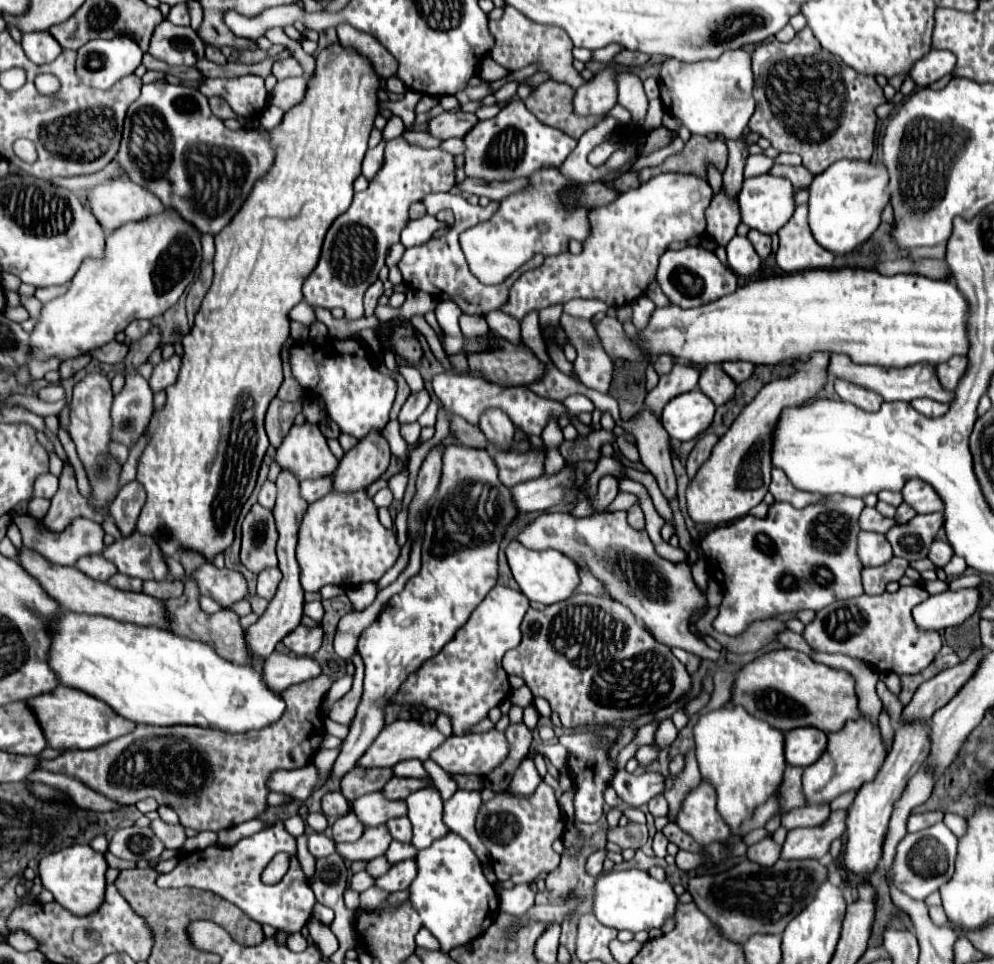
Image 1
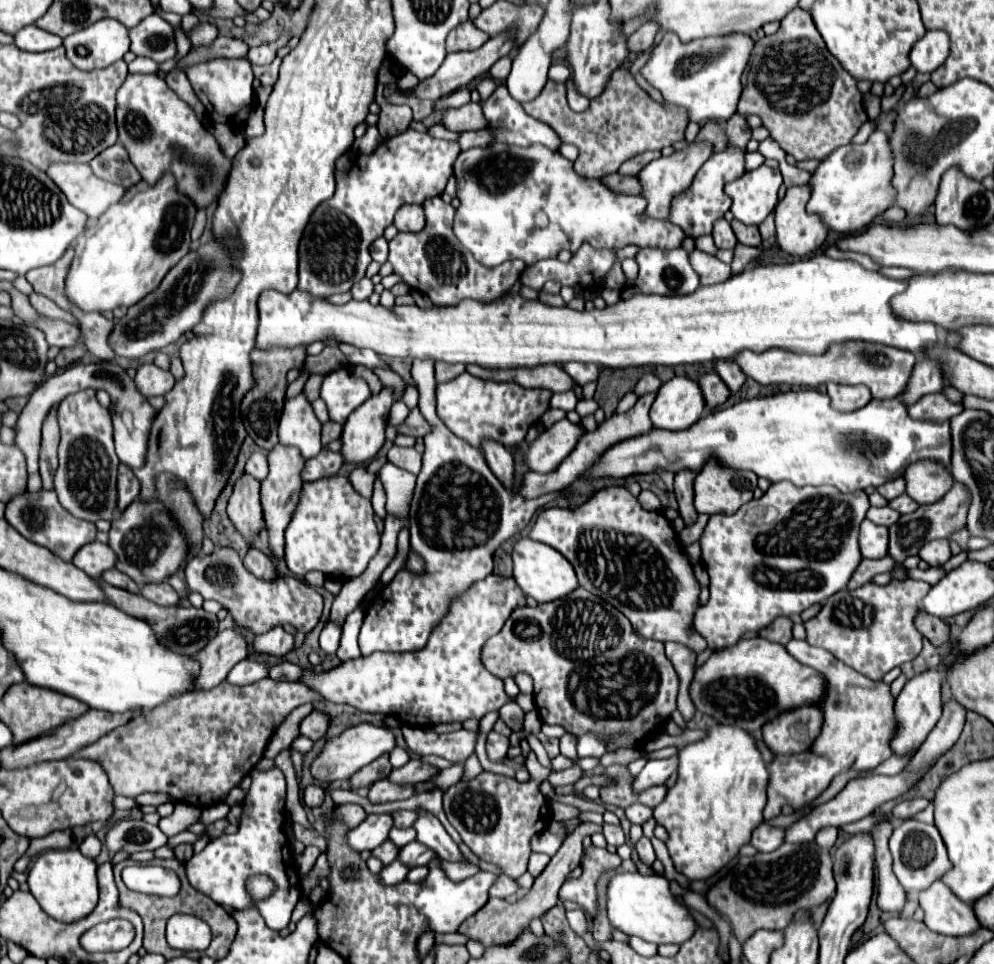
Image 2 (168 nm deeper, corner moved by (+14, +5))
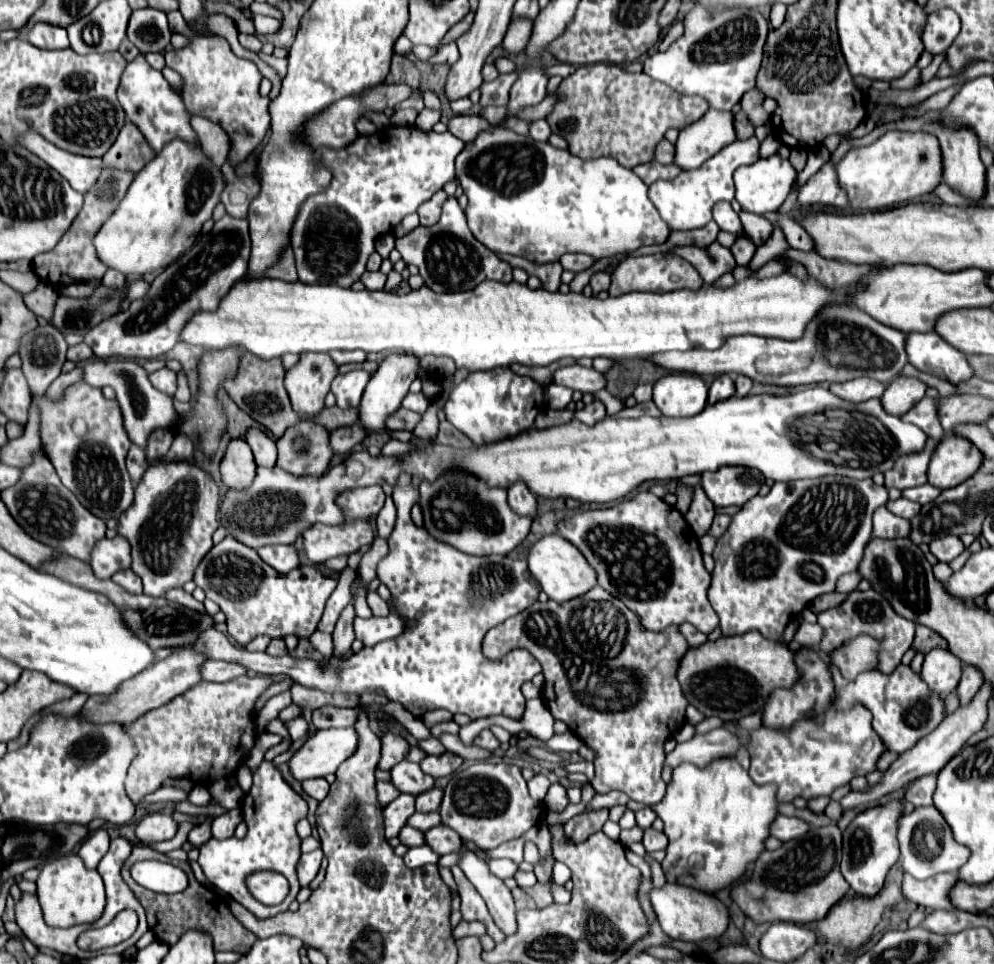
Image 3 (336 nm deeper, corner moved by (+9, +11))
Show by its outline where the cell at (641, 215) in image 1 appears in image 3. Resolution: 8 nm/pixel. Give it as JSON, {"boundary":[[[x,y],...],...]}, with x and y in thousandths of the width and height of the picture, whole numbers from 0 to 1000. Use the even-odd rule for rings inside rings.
{"boundary":[[[713,112],[701,127],[683,137],[683,145],[679,149],[679,168],[687,176],[703,174],[705,168],[713,166],[727,151],[739,145],[741,141],[737,131],[737,116]]]}

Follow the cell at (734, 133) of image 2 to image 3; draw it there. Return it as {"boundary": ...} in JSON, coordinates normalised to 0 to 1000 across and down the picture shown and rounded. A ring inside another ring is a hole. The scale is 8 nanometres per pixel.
{"boundary":[[[764,91],[749,95],[749,100],[745,102],[745,110],[754,120],[754,124],[758,127],[758,131],[766,131],[774,124],[774,118],[768,114],[768,104],[770,104],[770,98]]]}

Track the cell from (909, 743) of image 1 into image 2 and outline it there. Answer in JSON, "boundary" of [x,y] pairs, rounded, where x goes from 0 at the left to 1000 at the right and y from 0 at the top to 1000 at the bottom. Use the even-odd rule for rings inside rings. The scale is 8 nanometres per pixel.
{"boundary":[[[934,695],[930,699],[920,701],[918,705],[913,705],[911,712],[907,714],[905,722],[899,728],[901,755],[899,755],[899,761],[897,761],[897,768],[895,768],[899,784],[911,784],[911,782],[920,780],[930,770],[930,766],[938,757],[938,753],[942,753],[946,741],[948,741],[946,701],[942,699],[942,695]]]}

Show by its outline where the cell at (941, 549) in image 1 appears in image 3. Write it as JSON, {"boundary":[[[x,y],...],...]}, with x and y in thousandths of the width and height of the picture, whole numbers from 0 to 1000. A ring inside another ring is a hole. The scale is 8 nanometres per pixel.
{"boundary":[[[949,556],[949,558],[943,558],[935,564],[937,573],[943,577],[945,583],[957,583],[959,579],[963,579],[971,566],[969,562],[965,560],[965,556]]]}

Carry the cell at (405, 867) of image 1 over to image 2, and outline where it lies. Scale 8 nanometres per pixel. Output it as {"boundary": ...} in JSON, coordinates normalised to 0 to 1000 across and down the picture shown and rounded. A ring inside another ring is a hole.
{"boundary":[[[412,873],[406,880],[402,880],[400,892],[404,896],[408,896],[410,900],[419,900],[419,898],[429,898],[429,894],[433,894],[439,886],[431,880],[427,880],[423,873]]]}

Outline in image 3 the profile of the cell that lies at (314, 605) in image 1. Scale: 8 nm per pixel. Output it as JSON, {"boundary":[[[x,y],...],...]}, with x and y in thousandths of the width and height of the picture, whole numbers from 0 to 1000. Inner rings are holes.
{"boundary":[[[226,556],[226,560],[208,573],[196,593],[194,604],[210,622],[220,627],[222,635],[228,639],[230,658],[242,670],[261,658],[269,658],[273,662],[287,662],[291,658],[311,662],[319,654],[329,620],[339,610],[337,600],[327,598],[319,587],[311,585],[289,595],[281,595],[267,585],[255,568],[234,560],[232,556]]]}

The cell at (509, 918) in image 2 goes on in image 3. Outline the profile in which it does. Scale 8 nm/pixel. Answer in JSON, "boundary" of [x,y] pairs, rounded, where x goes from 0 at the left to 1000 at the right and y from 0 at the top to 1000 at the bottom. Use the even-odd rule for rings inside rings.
{"boundary":[[[605,838],[605,840],[591,840],[582,846],[576,846],[570,855],[568,855],[568,865],[576,871],[576,873],[585,873],[589,871],[593,865],[599,865],[607,859],[607,855],[613,849],[613,838]]]}

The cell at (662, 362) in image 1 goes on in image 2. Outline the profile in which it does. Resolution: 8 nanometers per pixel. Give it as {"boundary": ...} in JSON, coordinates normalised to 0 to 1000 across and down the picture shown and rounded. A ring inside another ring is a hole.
{"boundary":[[[650,386],[644,394],[642,394],[642,398],[640,398],[640,402],[638,402],[638,407],[642,409],[642,411],[646,411],[646,409],[650,409],[650,407],[656,407],[656,405],[662,405],[664,402],[664,392],[658,388],[658,386]]]}

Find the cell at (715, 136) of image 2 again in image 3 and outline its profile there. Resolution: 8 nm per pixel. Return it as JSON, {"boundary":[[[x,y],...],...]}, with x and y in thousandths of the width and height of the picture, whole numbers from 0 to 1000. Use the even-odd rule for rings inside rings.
{"boundary":[[[743,114],[739,118],[739,137],[741,137],[743,145],[752,145],[752,143],[756,143],[760,139],[760,131],[754,127],[754,122],[752,122],[752,118],[747,114]]]}

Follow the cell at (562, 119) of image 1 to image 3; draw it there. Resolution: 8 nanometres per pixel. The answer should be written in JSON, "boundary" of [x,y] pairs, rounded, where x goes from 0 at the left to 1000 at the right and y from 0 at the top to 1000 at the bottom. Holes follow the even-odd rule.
{"boundary":[[[593,66],[580,71],[560,93],[564,106],[550,120],[556,139],[570,145],[572,158],[582,164],[619,164],[629,174],[655,168],[661,147],[673,133],[687,135],[701,127],[713,108],[705,100],[687,100],[649,75],[633,77],[617,66]]]}

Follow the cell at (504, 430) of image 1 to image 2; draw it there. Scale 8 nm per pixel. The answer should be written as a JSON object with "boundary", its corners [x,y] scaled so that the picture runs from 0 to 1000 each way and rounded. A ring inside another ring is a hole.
{"boundary":[[[489,454],[483,461],[483,465],[487,469],[489,481],[499,492],[499,496],[503,496],[503,500],[509,506],[515,506],[515,502],[517,502],[517,477],[515,477],[515,471],[503,459],[493,456],[493,454]]]}

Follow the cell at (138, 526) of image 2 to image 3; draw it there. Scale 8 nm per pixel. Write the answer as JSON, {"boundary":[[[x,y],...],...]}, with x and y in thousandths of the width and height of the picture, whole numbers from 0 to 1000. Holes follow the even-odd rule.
{"boundary":[[[164,479],[150,483],[140,504],[136,506],[134,525],[120,537],[120,554],[132,564],[134,587],[132,591],[144,602],[144,614],[148,618],[166,618],[170,610],[184,610],[186,604],[194,602],[196,589],[202,579],[214,566],[214,552],[218,550],[218,527],[220,527],[220,504],[206,488],[190,479]]]}

